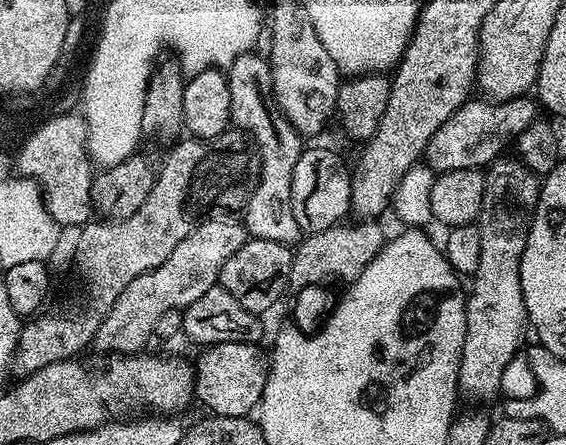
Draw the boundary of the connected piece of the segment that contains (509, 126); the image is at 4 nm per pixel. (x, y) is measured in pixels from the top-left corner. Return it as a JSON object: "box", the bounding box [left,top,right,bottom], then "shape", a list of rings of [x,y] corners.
{"box":[425,95,537,174],"shape":[[[524,95],[512,101],[468,99],[461,108],[453,111],[453,115],[449,115],[449,119],[445,119],[445,123],[441,123],[441,127],[437,127],[433,139],[429,139],[425,154],[427,168],[440,174],[458,169],[482,170],[490,166],[502,154],[499,152],[510,141],[512,144],[513,139],[517,139],[521,131],[525,131],[525,127],[537,119],[536,102],[532,98],[531,102],[529,98]]]}

